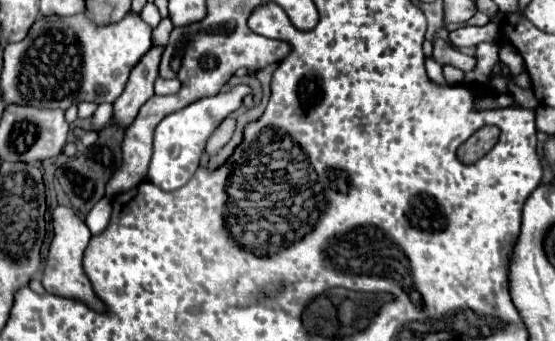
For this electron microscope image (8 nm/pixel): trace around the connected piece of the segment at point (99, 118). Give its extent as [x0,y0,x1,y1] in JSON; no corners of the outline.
[92,105,112,133]

